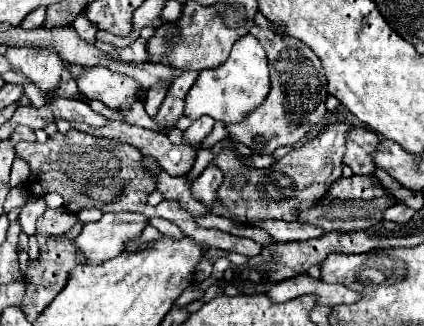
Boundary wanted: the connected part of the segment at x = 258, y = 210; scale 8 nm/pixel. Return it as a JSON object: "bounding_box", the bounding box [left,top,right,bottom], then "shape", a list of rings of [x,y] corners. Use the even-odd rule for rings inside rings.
{"bounding_box":[212,123,350,227],"shape":[[[332,123],[318,137],[292,149],[268,169],[252,169],[240,163],[234,151],[220,149],[212,163],[222,169],[224,181],[218,187],[218,203],[212,207],[212,213],[250,227],[266,219],[296,221],[300,211],[310,209],[326,195],[330,185],[342,177],[342,157],[346,153],[346,133],[350,129],[350,123]]]}

